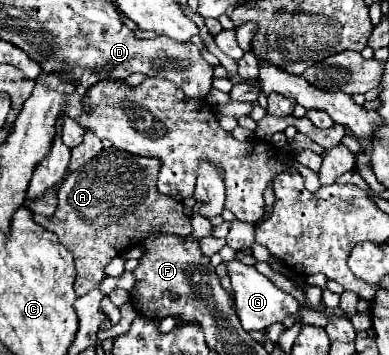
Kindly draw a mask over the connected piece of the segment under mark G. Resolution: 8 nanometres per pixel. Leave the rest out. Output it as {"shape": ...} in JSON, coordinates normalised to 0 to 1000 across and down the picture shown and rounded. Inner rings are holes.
{"shape":[[[609,724],[599,735],[584,735],[584,769],[594,786],[594,808],[604,820],[604,859],[609,859],[609,887],[620,899],[620,915],[630,932],[676,932],[686,915],[728,904],[738,887],[758,882],[769,870],[769,854],[728,825],[722,814],[712,814],[686,780],[676,780],[656,752],[635,752],[625,746]]]}

